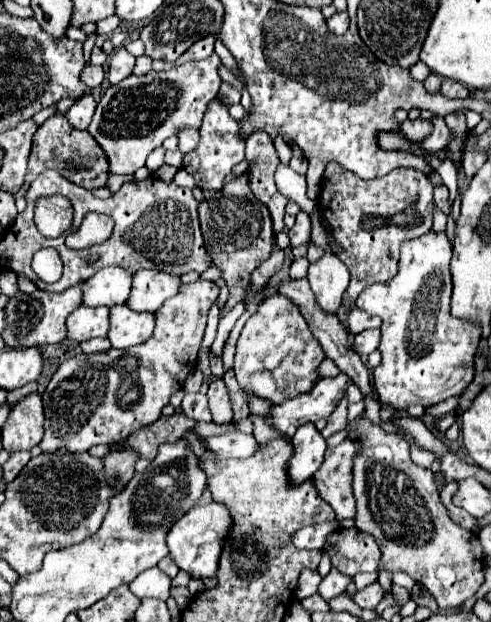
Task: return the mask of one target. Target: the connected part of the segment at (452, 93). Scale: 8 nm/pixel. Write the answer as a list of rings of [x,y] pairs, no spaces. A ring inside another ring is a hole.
[[[445,79],[441,85],[441,95],[445,95],[447,99],[465,99],[469,95],[469,89],[465,85],[461,85],[459,81]]]

